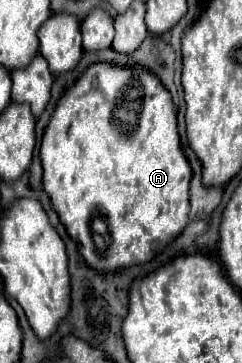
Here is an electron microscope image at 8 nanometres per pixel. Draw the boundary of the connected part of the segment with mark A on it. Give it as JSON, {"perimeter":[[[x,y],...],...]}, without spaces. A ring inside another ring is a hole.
{"perimeter":[[[97,62],[91,68],[87,68],[85,74],[75,82],[75,86],[63,94],[63,98],[59,100],[59,104],[49,120],[49,126],[47,126],[47,130],[43,134],[43,142],[41,142],[41,164],[43,164],[43,188],[51,198],[53,210],[59,214],[59,220],[65,226],[65,230],[69,232],[69,236],[77,242],[77,248],[83,254],[83,258],[87,260],[87,264],[99,272],[117,272],[117,270],[123,270],[129,266],[149,262],[159,250],[163,250],[169,242],[173,242],[189,224],[191,166],[181,150],[181,140],[179,140],[179,132],[177,132],[177,116],[175,116],[175,108],[171,102],[171,94],[155,74],[151,74],[149,70],[145,70],[141,66],[117,68],[113,64]],[[125,126],[135,126],[135,130],[127,132]]]}

